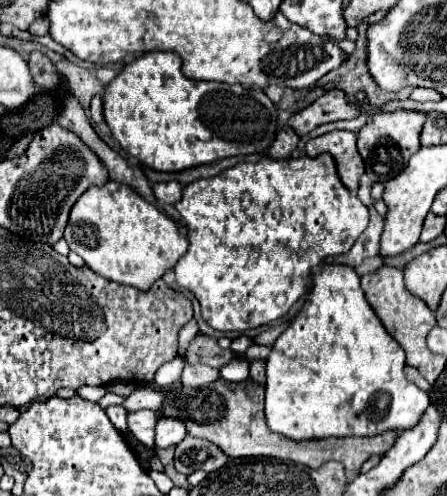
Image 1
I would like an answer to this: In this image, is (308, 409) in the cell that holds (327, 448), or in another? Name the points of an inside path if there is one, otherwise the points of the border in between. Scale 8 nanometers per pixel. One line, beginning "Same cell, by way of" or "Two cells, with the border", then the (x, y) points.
Two cells, with the border (265, 386), (264, 411), (271, 432), (280, 433), (280, 435), (285, 435), (296, 441), (330, 437), (344, 438), (349, 436), (380, 435)

